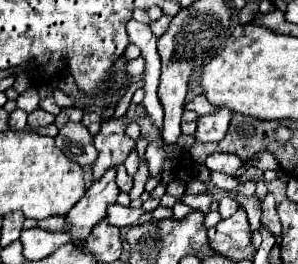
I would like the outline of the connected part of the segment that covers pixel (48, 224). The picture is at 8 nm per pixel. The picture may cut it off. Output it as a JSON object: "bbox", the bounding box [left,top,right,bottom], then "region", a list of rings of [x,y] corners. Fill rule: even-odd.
{"bbox":[38,215,67,231],"region":[[[55,215],[38,221],[38,227],[48,231],[62,231],[67,230],[65,217]]]}

